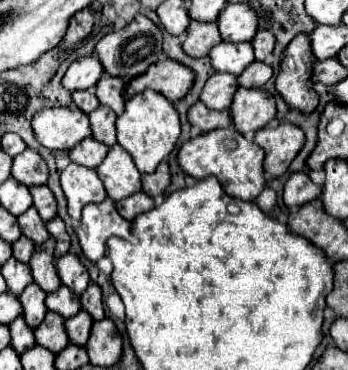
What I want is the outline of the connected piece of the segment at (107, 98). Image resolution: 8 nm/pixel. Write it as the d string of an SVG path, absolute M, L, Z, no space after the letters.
M102 76L102 80L96 84L96 96L100 100L100 104L104 106L110 106L116 114L122 114L124 112L124 88L126 88L126 82L122 82L122 78L106 78Z

